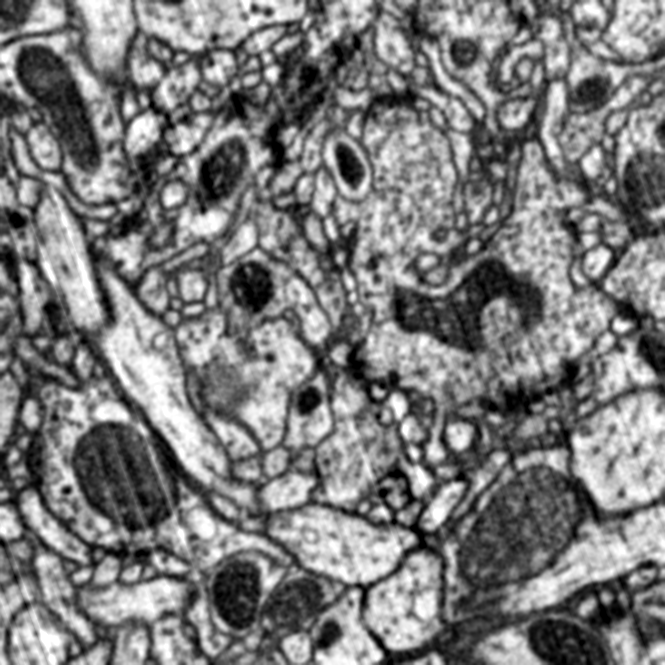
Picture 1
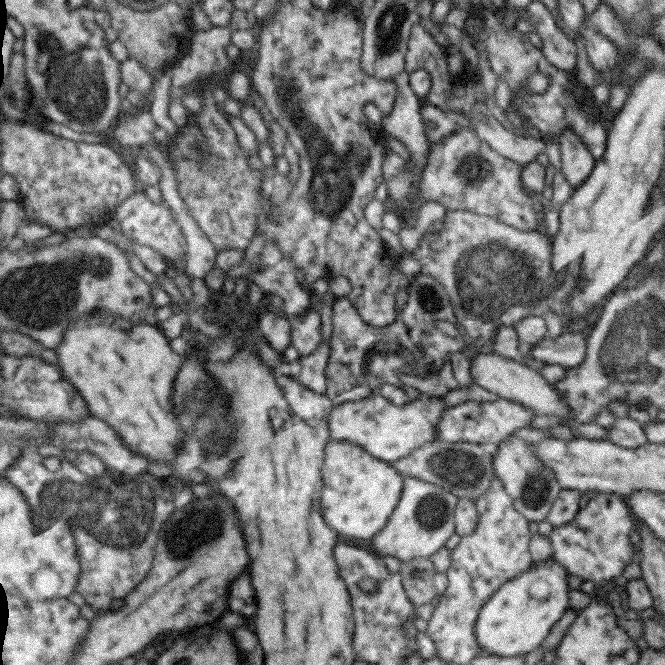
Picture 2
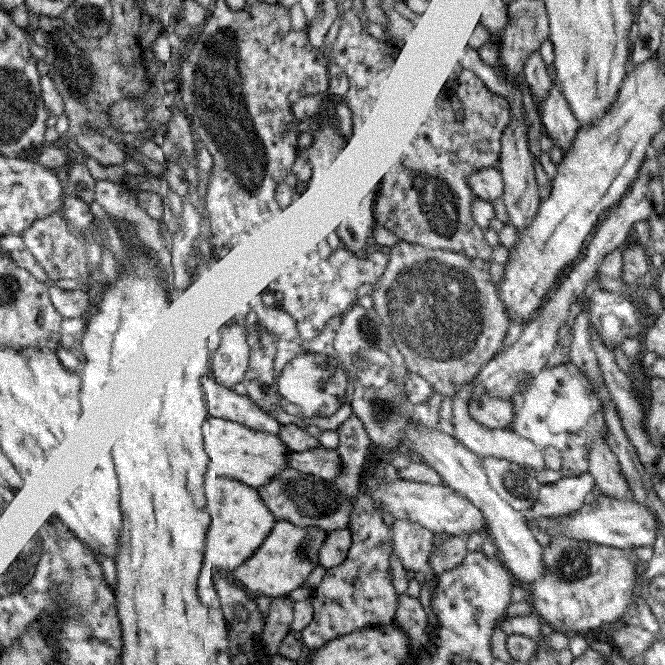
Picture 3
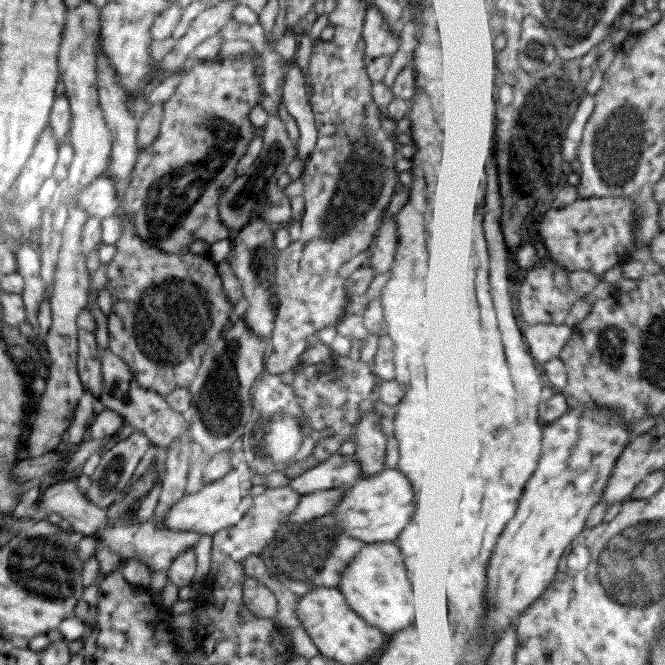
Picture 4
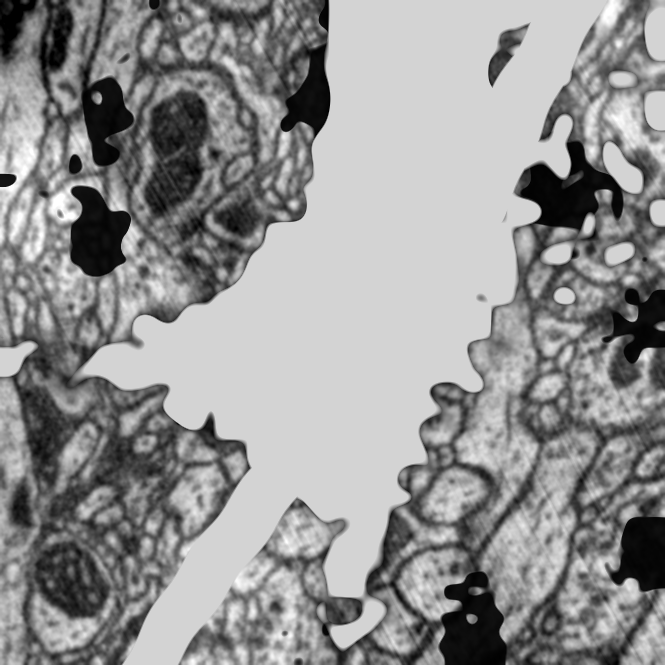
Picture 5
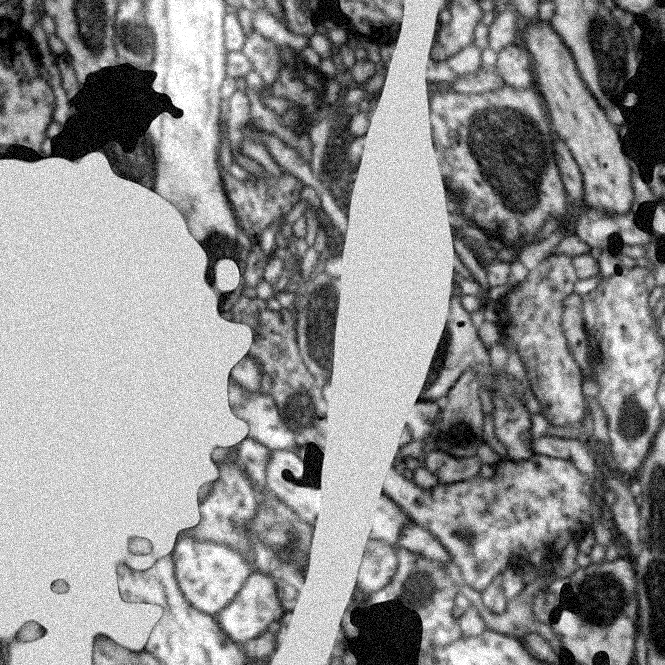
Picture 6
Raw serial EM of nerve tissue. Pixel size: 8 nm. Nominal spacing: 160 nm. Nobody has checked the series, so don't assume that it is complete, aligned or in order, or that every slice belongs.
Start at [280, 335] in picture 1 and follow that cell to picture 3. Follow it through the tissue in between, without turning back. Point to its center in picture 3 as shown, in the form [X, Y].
[440, 310]

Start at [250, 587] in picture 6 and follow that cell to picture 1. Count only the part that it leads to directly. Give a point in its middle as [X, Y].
[342, 644]

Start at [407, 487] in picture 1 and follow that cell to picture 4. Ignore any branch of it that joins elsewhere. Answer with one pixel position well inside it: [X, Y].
[330, 389]

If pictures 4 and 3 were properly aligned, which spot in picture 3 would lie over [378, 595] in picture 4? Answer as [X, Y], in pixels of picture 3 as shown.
[222, 539]

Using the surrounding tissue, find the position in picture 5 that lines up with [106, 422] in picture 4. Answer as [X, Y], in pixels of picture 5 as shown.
[98, 434]

